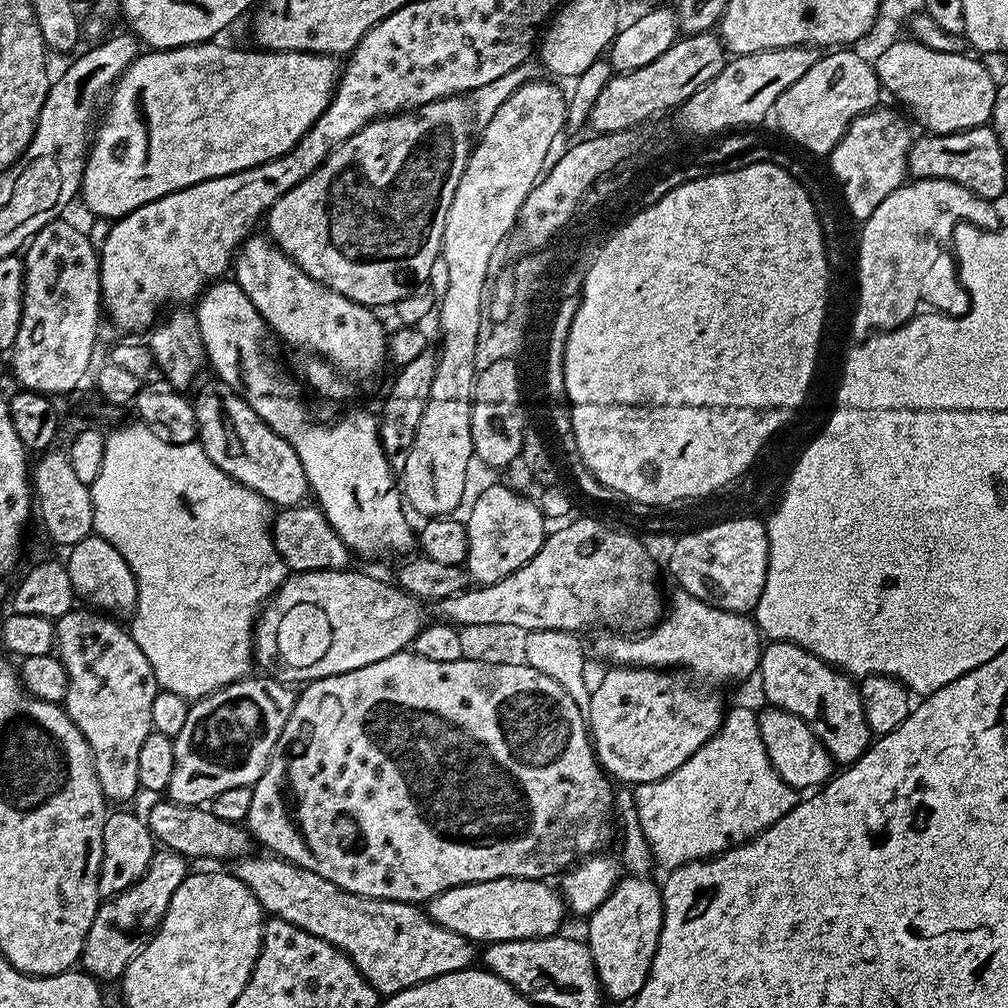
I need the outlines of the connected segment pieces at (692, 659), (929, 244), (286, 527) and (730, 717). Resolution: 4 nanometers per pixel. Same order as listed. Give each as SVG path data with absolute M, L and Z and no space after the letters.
M676 590L676 593L672 596L672 600L670 596L670 603L667 605L666 611L651 628L641 631L639 634L617 634L612 630L605 631L603 634L605 636L600 636L593 642L592 648L601 656L602 659L612 660L608 662L611 662L613 665L631 666L634 668L659 668L661 670L681 670L680 668L685 668L686 671L693 672L693 674L697 676L697 678L695 677L697 681L705 680L705 682L700 682L703 682L708 686L716 686L712 684L736 684L739 680L746 679L747 676L755 677L760 667L760 653L762 651L762 643L760 644L760 640L762 641L762 633L760 629L757 628L755 619L753 619L751 615L742 612L727 612L721 608L710 606L706 602L702 602L698 598L694 598L689 592L685 592L683 590Z
M930 178L929 180L909 179L900 185L898 190L894 190L894 194L890 194L890 198L886 198L880 205L878 210L874 210L874 214L870 214L870 218L866 218L859 225L860 228L860 257L856 260L856 276L860 279L860 289L856 292L856 313L852 316L852 332L856 335L857 341L866 340L870 336L877 335L881 332L888 332L891 328L901 328L907 324L913 316L917 315L921 309L925 308L933 312L943 312L946 316L962 316L968 311L970 301L968 292L964 289L964 284L960 281L960 274L954 248L952 236L956 233L956 227L959 224L973 224L975 228L986 228L996 230L1001 227L1000 212L996 209L997 205L993 201L982 198L978 194L974 194L970 190L966 190L966 186L958 186L958 182L950 182L949 180L939 180L938 178Z
M315 503L296 504L293 508L279 509L271 517L270 531L278 554L284 559L284 565L293 573L317 572L327 568L347 569L350 549L338 538L336 531L328 525L324 513Z
M729 707L720 729L697 752L690 754L690 758L686 758L678 770L661 780L635 785L634 793L642 834L649 844L655 863L660 868L664 867L664 870L680 868L695 860L709 860L727 848L735 848L738 844L754 839L771 824L790 814L798 802L797 789L782 782L778 770L774 770L766 754L766 746L762 746L755 707Z

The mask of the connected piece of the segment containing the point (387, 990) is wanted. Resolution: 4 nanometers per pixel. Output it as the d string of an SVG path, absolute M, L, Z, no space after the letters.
M249 854L240 857L231 865L231 875L236 876L254 894L254 898L269 917L285 920L334 946L352 959L354 966L366 978L368 985L381 997L393 996L421 984L427 980L438 978L442 974L460 972L464 968L473 967L478 956L478 948L473 941L462 934L454 934L454 930L446 930L431 920L423 907L403 900L379 900L369 896L359 896L347 892L334 882L322 878L322 874L314 874L314 870L300 868L279 856Z

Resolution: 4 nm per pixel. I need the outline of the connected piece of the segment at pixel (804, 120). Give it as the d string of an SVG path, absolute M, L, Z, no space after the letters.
M832 50L817 58L814 66L810 66L810 70L806 70L806 74L802 74L802 78L798 78L798 82L791 84L776 100L774 120L776 116L777 126L798 147L805 148L816 156L828 158L831 157L834 146L838 146L838 142L843 138L850 122L854 122L854 118L858 118L862 113L872 111L881 103L880 94L882 95L882 87L873 65L868 60L866 62L862 57L855 56L852 50Z

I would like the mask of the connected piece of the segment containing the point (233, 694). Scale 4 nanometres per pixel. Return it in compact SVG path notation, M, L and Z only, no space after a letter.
M267 674L236 680L189 707L186 722L172 741L174 774L166 789L167 799L176 804L207 805L222 790L251 786L262 778L274 742L294 710L297 693L289 685Z

